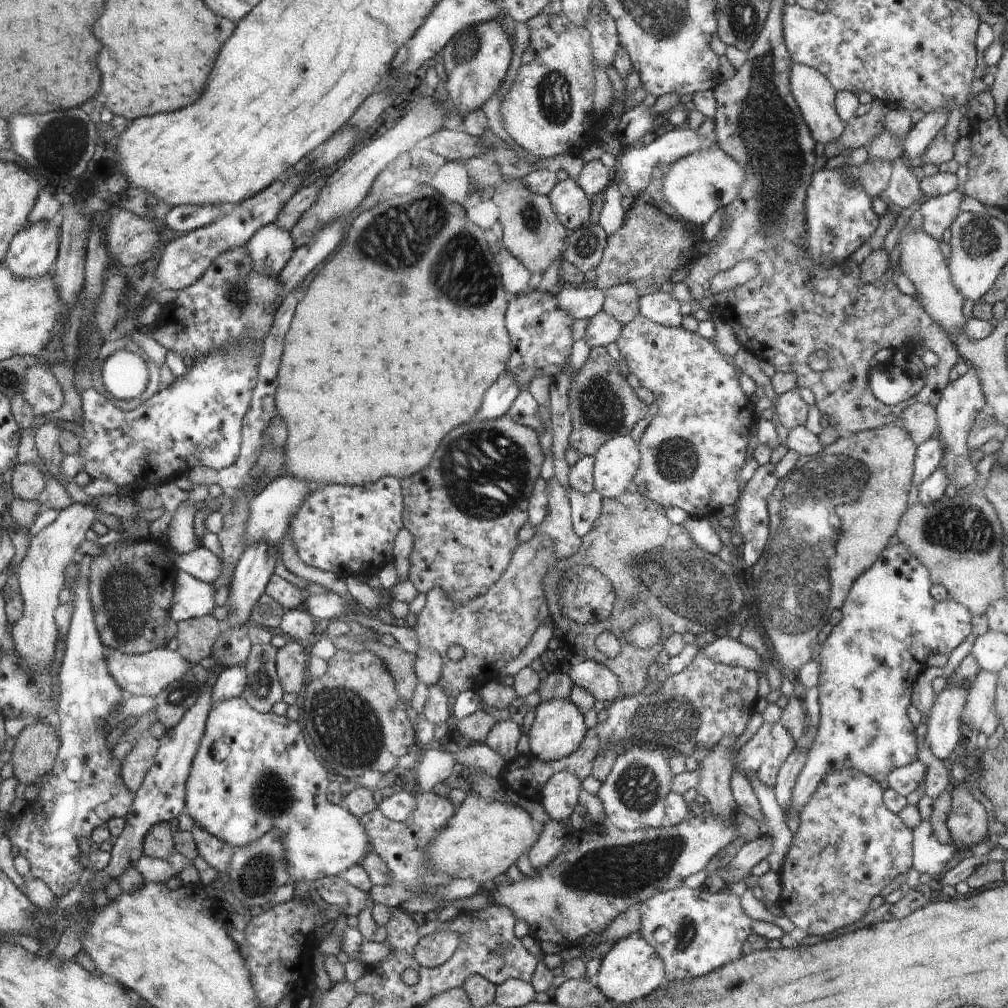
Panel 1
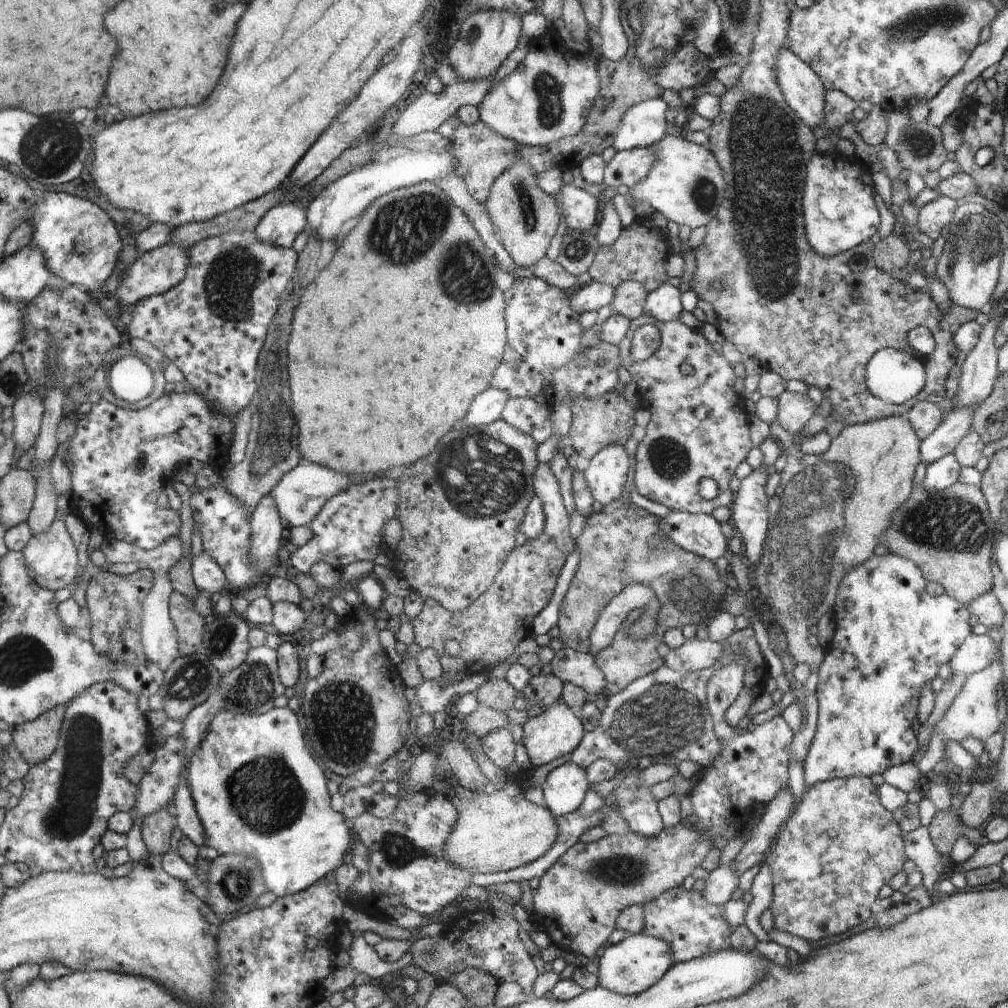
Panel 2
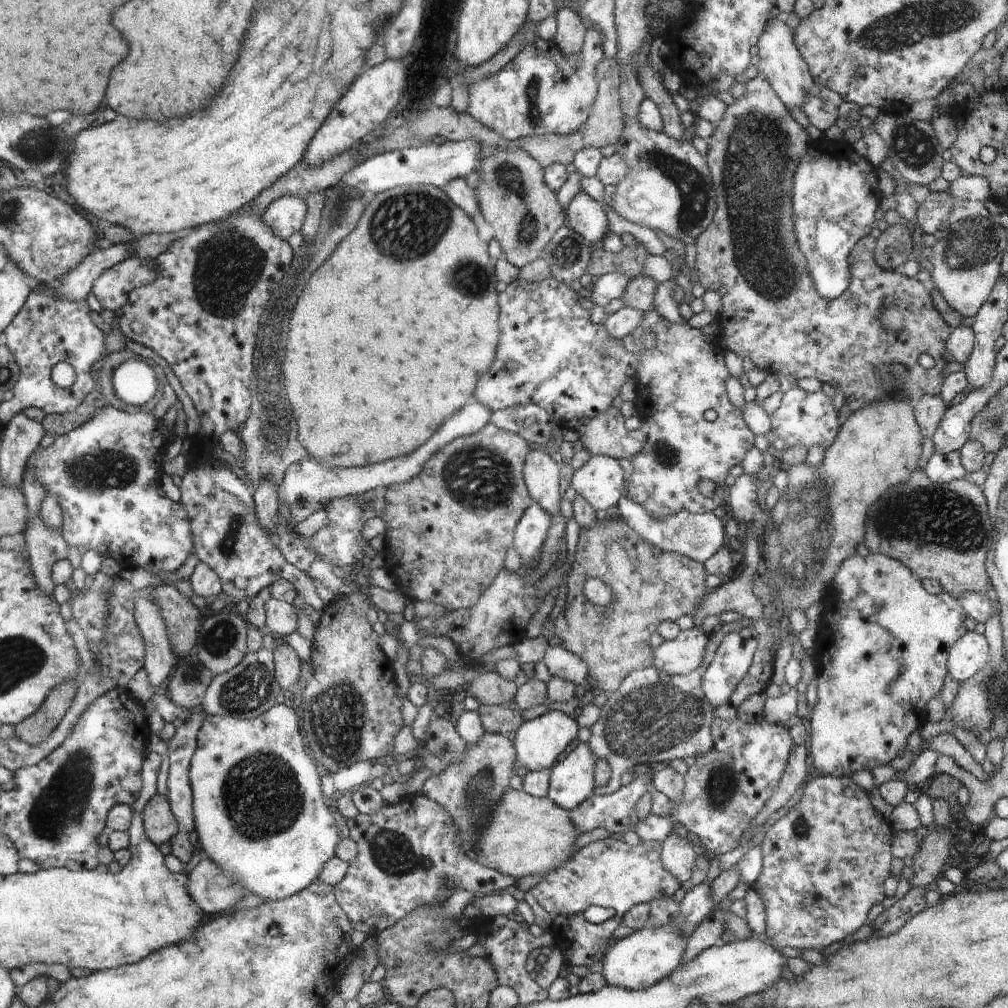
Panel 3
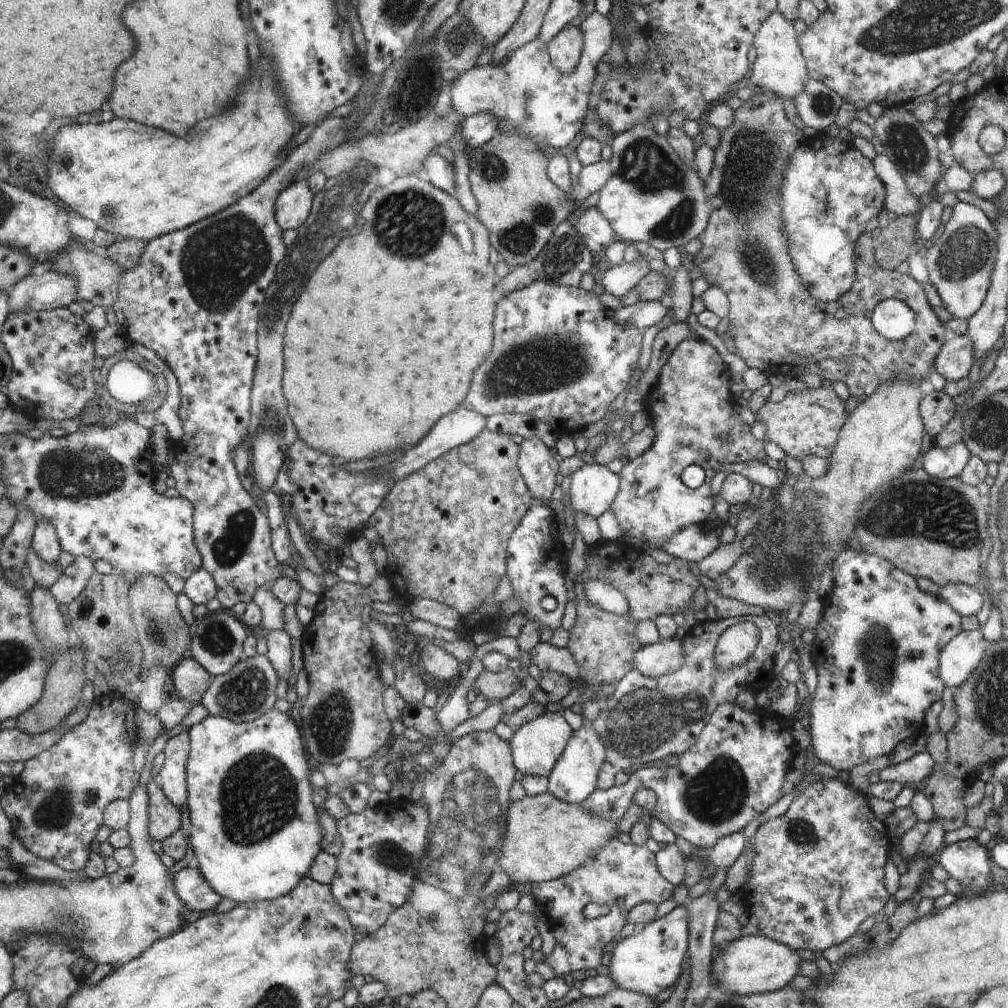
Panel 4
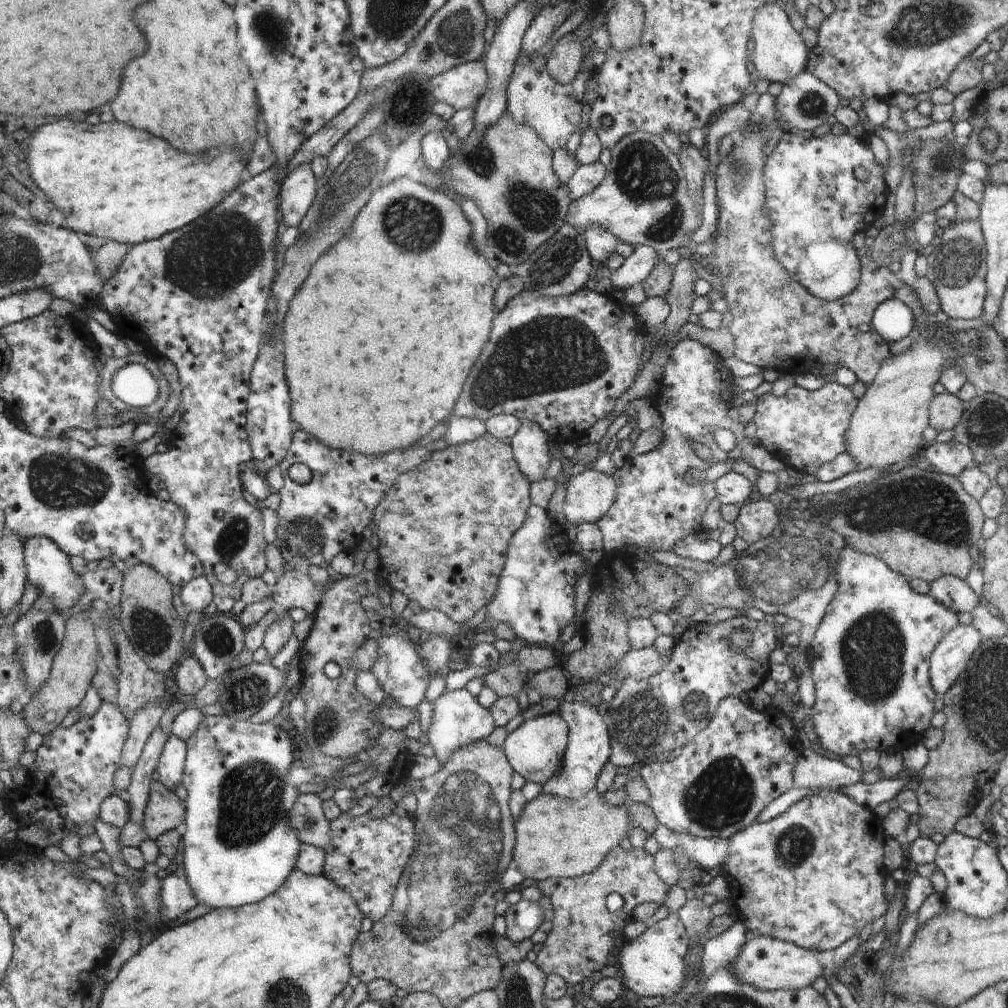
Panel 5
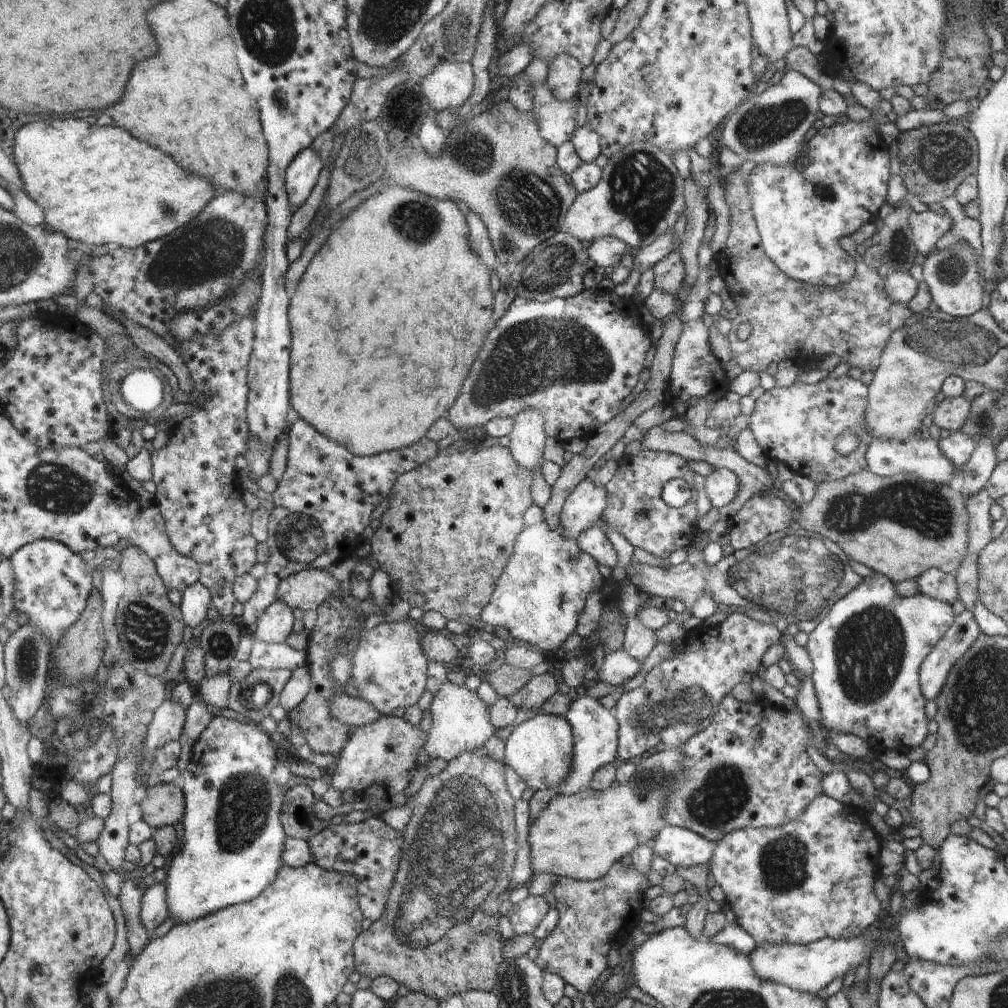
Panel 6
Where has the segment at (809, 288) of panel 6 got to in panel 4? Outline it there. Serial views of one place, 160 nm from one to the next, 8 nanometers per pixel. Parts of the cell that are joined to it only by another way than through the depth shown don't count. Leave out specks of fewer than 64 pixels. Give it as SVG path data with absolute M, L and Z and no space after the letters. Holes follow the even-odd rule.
M763 92L759 95L754 95L752 98L744 101L742 105L734 111L733 123L722 130L721 141L718 148L715 148L714 166L710 171L708 176L708 181L705 182L705 193L707 196L707 203L712 206L712 212L709 214L709 222L705 231L700 236L700 241L702 243L702 249L694 256L694 264L700 268L702 271L700 274L707 280L710 286L715 286L721 288L728 297L729 300L729 319L730 323L730 333L734 338L737 354L740 358L747 364L748 367L756 367L762 370L776 370L776 375L778 372L790 372L792 370L792 376L796 376L796 372L800 372L800 368L804 368L802 372L818 374L822 379L827 378L831 381L842 380L846 383L846 386L850 389L851 396L858 399L860 402L864 400L867 396L870 396L882 382L887 382L894 375L894 368L896 368L896 362L902 364L902 362L910 362L912 366L914 364L922 364L922 368L928 364L930 360L930 372L935 371L937 356L941 352L941 348L944 346L944 332L946 332L946 327L944 322L937 316L936 310L929 303L928 294L925 292L924 285L919 283L906 272L905 269L897 269L894 271L887 271L880 267L874 260L874 246L875 240L872 239L870 234L866 236L861 236L856 242L856 282L853 284L852 290L846 295L842 295L840 299L834 302L825 303L821 300L815 299L807 289L807 286L802 282L801 276L795 269L794 263L792 262L790 256L790 244L787 234L785 233L785 223L783 220L783 214L780 214L780 196L778 196L778 190L776 188L766 188L768 180L772 178L772 174L776 174L780 180L784 178L785 169L787 168L786 158L780 150L790 150L795 151L799 144L806 143L802 137L802 131L795 127L790 122L790 112L786 112L786 100L783 96L778 96L776 94ZM884 299L905 299L906 302L914 310L915 314L915 325L911 330L911 333L902 341L889 341L883 336L880 336L876 329L871 323L871 314L874 307Z

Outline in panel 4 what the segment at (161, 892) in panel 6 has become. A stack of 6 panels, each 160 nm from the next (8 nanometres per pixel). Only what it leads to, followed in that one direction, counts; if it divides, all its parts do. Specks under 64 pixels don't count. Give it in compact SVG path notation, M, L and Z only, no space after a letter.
M186 867L175 874L178 896L191 911L211 912L223 899L202 876L198 867Z

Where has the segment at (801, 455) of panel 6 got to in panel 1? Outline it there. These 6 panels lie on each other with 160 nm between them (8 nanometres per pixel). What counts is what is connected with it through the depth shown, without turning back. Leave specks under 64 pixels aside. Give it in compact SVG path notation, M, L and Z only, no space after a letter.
M798 388L777 396L774 408L775 422L783 424L788 430L794 427L801 427L808 422L809 405L800 397Z

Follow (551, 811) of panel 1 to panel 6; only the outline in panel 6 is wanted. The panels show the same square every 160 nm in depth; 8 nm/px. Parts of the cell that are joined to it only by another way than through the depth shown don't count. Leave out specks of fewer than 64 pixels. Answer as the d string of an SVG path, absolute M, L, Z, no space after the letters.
M581 692L569 707L569 712L565 719L573 727L575 746L572 770L569 772L568 779L558 784L558 786L536 791L536 794L528 802L531 810L530 821L535 817L537 810L542 810L554 796L573 795L589 788L589 782L600 768L605 767L608 763L616 763L618 760L617 747L620 744L618 720L613 711L606 709L600 703L600 700Z

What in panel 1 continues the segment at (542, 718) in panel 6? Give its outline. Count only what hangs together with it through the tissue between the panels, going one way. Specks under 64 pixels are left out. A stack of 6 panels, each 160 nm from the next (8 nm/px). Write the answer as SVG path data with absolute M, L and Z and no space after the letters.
M550 699L541 701L534 708L535 719L530 730L528 730L530 752L543 761L557 761L564 759L578 750L580 742L585 740L586 724L582 718L580 709L568 699Z

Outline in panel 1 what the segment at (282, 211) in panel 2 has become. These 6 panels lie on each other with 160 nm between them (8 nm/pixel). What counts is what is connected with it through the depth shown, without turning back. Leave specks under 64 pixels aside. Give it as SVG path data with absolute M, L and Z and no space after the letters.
M274 223L262 227L245 244L253 268L266 277L276 278L296 250L292 234Z

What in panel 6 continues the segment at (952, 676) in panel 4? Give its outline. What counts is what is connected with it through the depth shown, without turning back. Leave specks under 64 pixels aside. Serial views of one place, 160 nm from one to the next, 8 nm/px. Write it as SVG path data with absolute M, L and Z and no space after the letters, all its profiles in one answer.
M963 611L956 622L946 631L942 642L929 652L921 664L921 691L928 699L936 698L944 680L956 661L974 644L981 630L972 611Z

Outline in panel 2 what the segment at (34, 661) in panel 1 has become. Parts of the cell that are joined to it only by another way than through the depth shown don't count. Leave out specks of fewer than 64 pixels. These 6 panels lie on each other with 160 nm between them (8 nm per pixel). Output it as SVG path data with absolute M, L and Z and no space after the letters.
M60 519L48 532L32 537L23 552L33 578L50 590L66 588L76 578L76 546Z

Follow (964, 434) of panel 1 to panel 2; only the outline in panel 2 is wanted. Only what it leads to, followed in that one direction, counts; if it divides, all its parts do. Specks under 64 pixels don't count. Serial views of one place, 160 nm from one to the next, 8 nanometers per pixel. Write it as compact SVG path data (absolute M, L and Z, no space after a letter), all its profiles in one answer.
M993 301L987 306L991 313L991 319L986 325L981 325L981 333L966 359L961 365L961 377L959 387L952 400L951 408L968 409L977 406L990 396L996 377L999 375L997 367L997 347L994 345L994 333L996 322L994 320L995 305Z

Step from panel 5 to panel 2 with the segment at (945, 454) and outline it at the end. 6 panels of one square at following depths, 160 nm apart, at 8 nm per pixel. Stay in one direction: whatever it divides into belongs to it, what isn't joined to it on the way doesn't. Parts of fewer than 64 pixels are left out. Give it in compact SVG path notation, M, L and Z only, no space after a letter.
M953 453L939 458L936 462L926 467L923 487L930 492L941 491L958 482L961 464Z

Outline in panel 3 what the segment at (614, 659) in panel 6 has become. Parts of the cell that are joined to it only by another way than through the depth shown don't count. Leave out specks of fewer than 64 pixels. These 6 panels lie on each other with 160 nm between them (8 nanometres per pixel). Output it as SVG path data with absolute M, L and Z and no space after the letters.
M696 627L680 631L675 639L664 641L653 649L652 666L671 675L690 674L702 664L707 635Z

